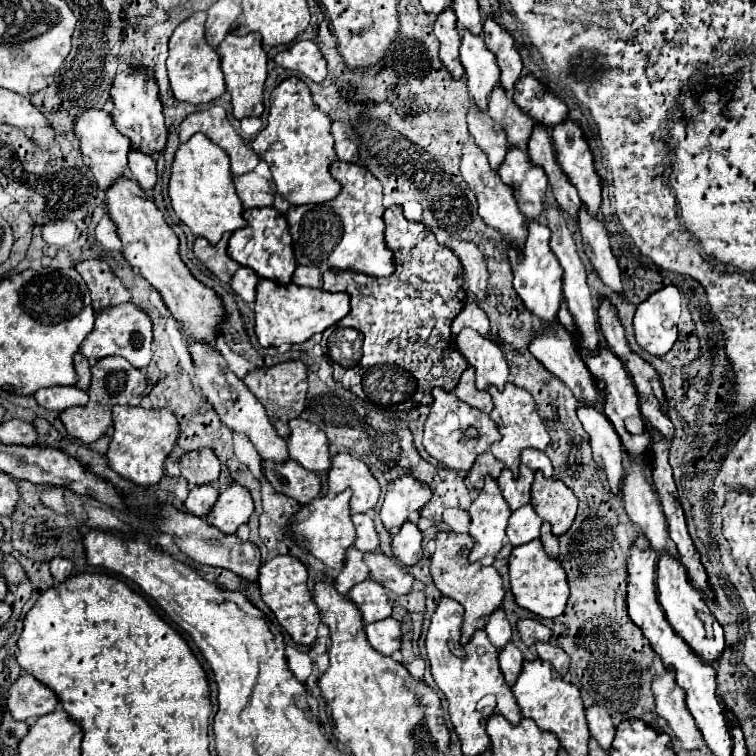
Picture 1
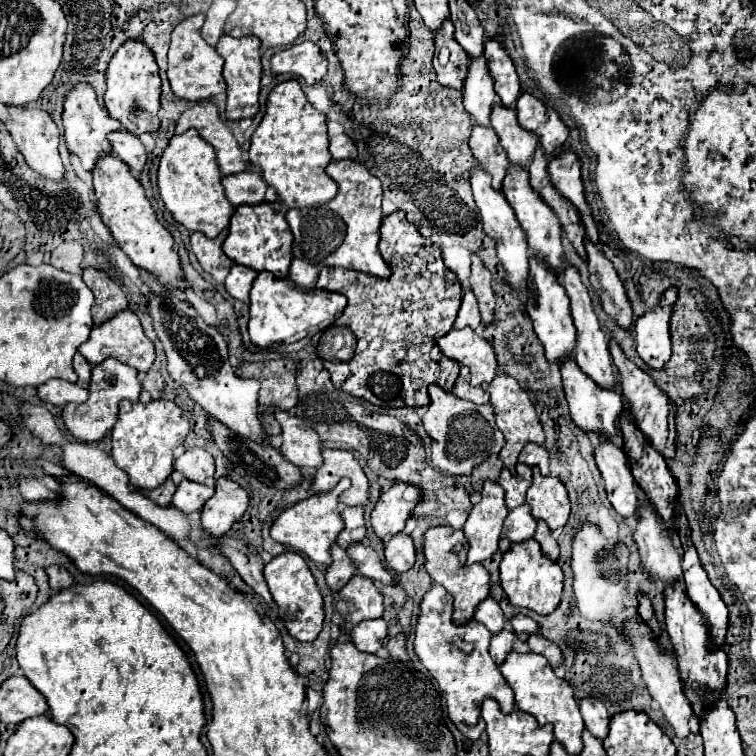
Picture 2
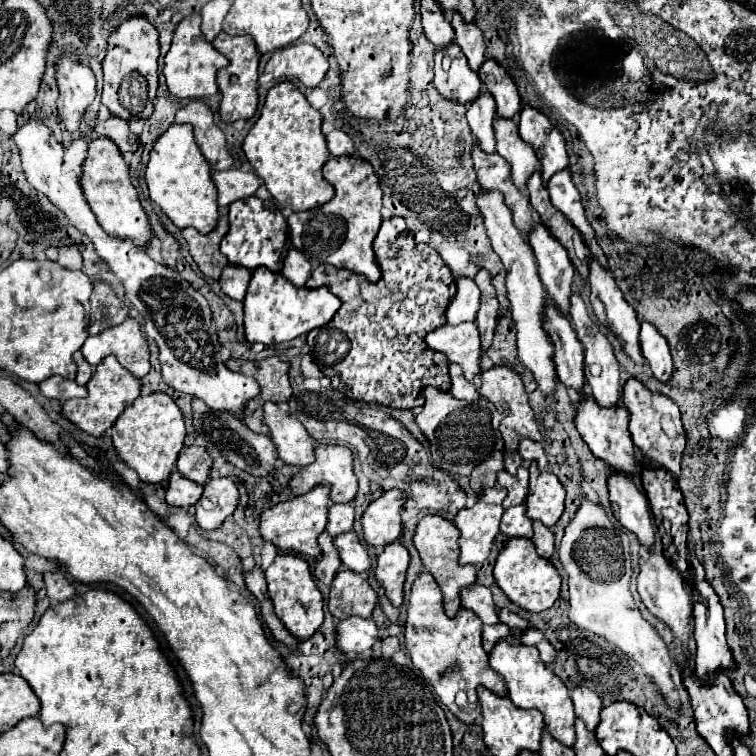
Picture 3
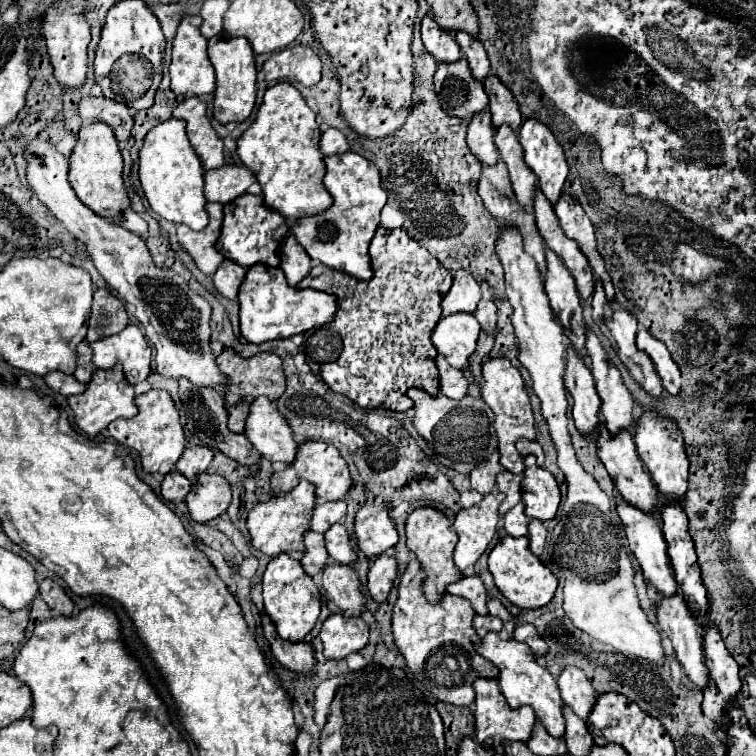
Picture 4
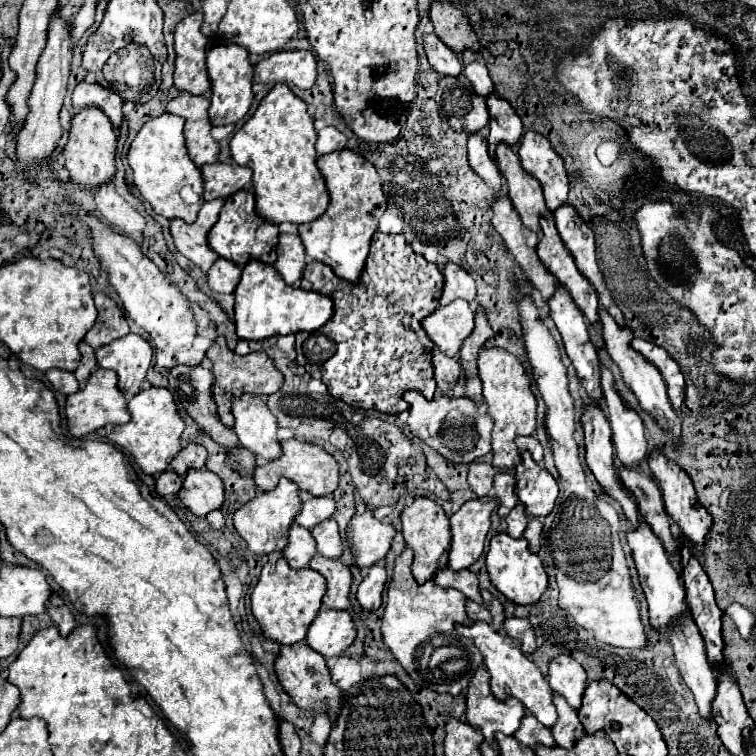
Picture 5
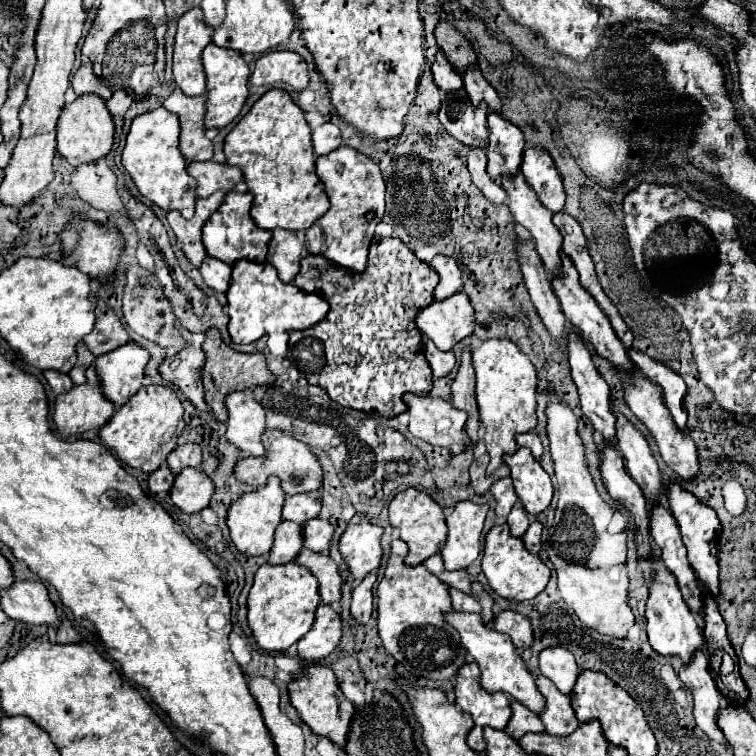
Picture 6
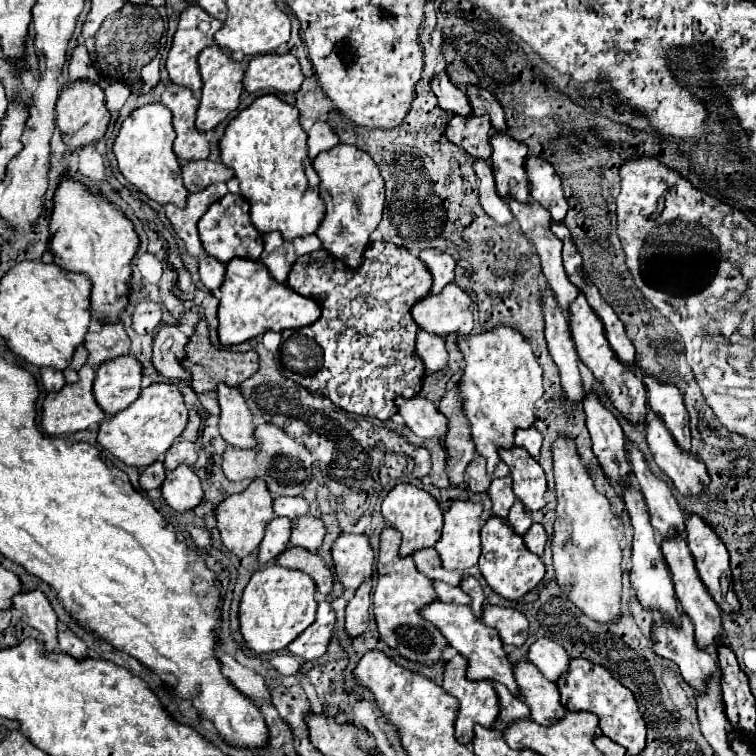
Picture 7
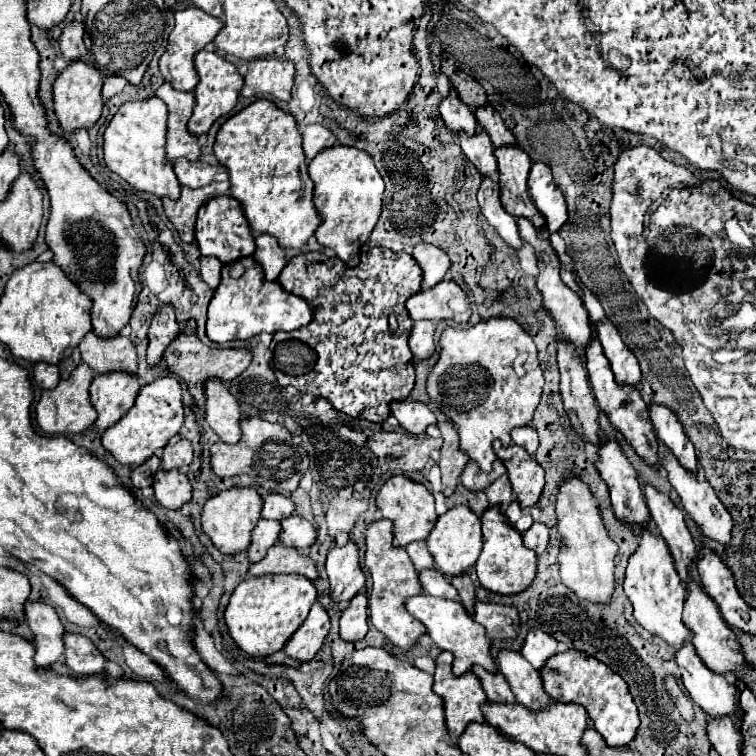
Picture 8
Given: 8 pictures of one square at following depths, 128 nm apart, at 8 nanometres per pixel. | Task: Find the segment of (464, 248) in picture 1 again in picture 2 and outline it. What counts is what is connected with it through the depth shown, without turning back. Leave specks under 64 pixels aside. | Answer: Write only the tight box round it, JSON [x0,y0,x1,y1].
[470,254,496,324]

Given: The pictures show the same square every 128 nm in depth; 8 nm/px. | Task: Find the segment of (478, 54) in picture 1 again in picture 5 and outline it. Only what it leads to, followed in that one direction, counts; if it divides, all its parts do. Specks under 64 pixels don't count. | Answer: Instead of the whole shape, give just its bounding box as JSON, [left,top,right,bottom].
[468,132,502,190]

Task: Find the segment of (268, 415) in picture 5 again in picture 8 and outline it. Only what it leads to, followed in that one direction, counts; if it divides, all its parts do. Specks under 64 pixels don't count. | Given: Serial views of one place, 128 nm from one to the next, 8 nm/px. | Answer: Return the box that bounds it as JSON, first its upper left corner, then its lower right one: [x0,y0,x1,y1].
[206,378,240,444]

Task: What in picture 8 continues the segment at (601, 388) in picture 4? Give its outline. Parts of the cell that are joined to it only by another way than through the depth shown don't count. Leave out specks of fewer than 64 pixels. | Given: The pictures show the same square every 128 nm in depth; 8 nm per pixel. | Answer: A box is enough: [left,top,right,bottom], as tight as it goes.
[644,484,696,580]

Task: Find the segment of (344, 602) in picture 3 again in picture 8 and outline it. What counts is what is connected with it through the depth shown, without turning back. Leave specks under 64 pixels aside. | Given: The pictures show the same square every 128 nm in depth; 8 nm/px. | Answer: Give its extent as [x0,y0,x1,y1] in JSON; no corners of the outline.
[248,544,320,582]

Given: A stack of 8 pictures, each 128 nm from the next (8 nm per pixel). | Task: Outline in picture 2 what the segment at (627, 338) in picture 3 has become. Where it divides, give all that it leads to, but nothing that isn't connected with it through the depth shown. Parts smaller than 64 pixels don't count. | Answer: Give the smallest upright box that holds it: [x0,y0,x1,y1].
[586,238,632,330]

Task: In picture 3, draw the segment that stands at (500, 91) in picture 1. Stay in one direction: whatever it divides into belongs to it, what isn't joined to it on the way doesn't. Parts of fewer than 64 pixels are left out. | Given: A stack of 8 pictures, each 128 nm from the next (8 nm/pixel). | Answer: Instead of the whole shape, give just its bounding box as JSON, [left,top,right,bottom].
[494,116,540,190]

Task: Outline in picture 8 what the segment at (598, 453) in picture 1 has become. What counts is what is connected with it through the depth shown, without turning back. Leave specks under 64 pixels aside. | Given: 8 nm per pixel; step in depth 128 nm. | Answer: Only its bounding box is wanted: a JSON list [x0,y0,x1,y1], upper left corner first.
[676,642,740,716]

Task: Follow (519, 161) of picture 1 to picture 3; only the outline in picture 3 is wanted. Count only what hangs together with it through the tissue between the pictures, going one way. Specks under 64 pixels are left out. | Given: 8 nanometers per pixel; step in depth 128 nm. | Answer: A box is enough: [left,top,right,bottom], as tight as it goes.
[528,222,574,316]

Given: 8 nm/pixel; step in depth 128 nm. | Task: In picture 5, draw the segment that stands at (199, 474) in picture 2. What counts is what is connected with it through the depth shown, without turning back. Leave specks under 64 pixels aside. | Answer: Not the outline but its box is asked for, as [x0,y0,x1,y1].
[172,444,208,476]

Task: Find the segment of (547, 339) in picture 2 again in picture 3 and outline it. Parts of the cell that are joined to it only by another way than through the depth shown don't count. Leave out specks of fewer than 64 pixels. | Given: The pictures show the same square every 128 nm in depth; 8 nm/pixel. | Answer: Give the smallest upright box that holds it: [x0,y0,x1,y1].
[544,304,586,390]

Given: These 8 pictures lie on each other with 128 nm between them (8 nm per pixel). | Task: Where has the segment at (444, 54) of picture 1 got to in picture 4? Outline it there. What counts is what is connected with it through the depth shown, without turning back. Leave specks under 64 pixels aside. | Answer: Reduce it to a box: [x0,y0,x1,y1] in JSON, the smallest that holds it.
[434,56,488,118]

